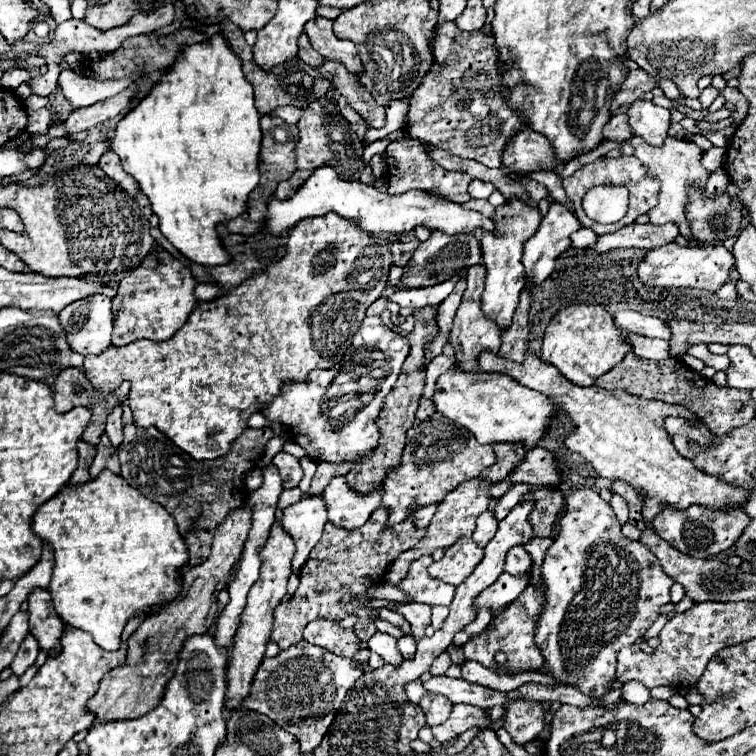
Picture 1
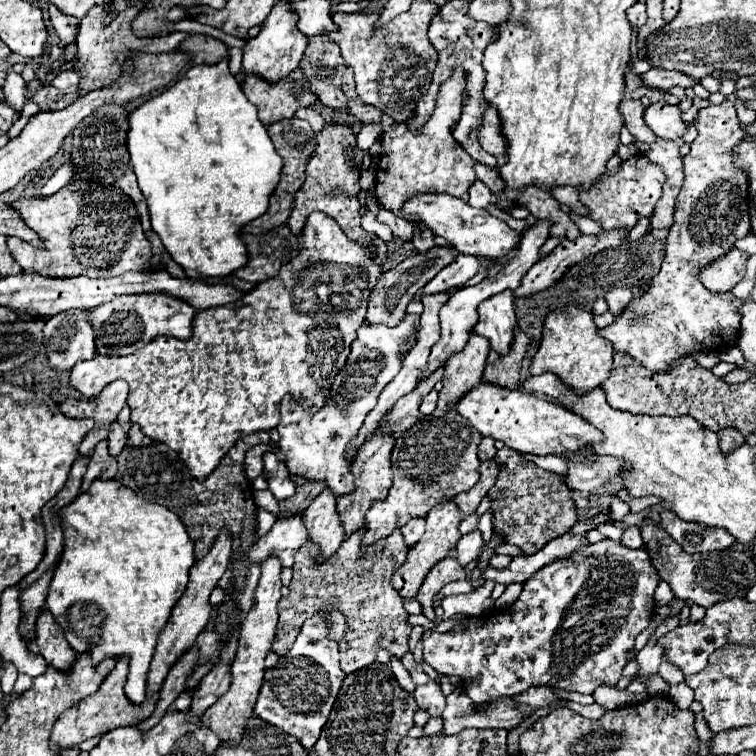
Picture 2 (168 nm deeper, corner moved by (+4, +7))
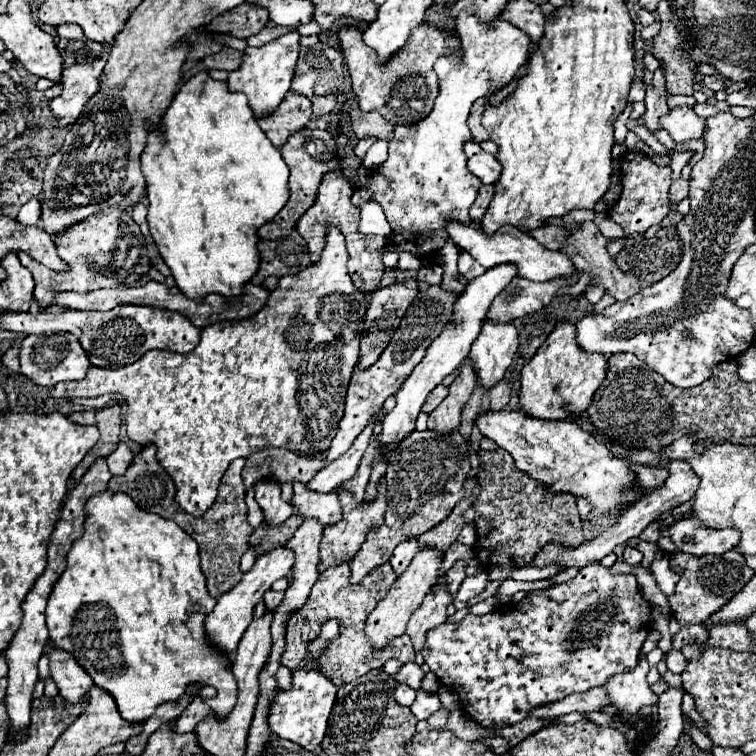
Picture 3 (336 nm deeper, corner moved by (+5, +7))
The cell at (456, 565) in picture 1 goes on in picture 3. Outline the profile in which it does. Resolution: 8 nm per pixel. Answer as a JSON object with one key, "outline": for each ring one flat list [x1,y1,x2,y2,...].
{"outline":[[441,575,439,581,425,595,419,609,413,611,413,617,407,623,407,635,411,637,415,651,419,651,421,645,425,643,425,633,429,629,445,623,445,619,447,619,445,609,451,601,453,601,453,597,449,597,449,589,445,587,445,575]]}

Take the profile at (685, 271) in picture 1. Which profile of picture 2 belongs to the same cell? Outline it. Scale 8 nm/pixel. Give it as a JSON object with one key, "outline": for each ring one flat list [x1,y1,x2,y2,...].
{"outline":[[732,249,722,259,718,259,712,265,708,265,706,269,702,269,698,277,700,277,702,285,708,291,728,293,728,291,732,291,732,287,736,283,740,283,744,279,746,261,748,261,748,255,744,251]]}

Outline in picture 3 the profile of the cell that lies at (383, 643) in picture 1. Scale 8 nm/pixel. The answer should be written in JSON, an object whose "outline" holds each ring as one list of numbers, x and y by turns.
{"outline":[[397,685,397,689,395,689,395,699,397,699,399,705,411,707,413,701,415,701,415,691,409,689,409,685]]}

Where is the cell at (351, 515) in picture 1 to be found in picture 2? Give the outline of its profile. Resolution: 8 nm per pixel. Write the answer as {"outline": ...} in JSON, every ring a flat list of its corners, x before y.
{"outline":[[330,491,320,493,310,503,308,511,304,511,304,525,308,531,308,539,320,547,316,563,332,557,332,553,336,553,336,549,344,541,344,529,336,513,336,499]]}

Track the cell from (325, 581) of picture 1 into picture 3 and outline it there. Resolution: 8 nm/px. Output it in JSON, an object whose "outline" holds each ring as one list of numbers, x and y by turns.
{"outline":[[343,561,341,565,333,565,333,567,325,569,319,575,317,583,313,585,311,595,305,601,305,605,289,615,287,633,285,633,285,651,281,655,281,663,285,667,295,669,297,665,301,665,301,661,305,661,307,641,311,641,317,635,321,621,325,621,329,617,337,617,341,621,341,637,337,639,337,645,333,645,333,649,329,649,329,653,325,653,325,661,321,661,321,671,325,675,329,675,335,685,351,683,371,669,381,669,387,659,397,659,401,663,413,661,415,649,407,635,395,637,393,641,389,641,389,645,385,649,373,649,373,645,369,643,369,639,365,635,365,621,367,621,369,613,385,597,391,583,397,579,393,567,389,563,383,563,383,565,375,567,367,577,363,577,363,581,357,585,351,585,349,577,351,577,349,561]]}

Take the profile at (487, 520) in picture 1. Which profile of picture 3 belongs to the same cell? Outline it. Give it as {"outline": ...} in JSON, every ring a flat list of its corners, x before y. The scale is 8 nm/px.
{"outline":[[459,559,459,561,455,561,455,565,447,571,447,589,451,591,451,595,455,595,455,591,459,589,459,585,461,585,461,581,467,577,465,575,465,569,467,569,467,561,465,559]]}

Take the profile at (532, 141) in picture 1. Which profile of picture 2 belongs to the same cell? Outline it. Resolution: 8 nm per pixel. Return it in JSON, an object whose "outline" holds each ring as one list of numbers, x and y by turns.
{"outline":[[486,107,484,117,482,117,482,125,480,125,480,145,482,149,486,149,492,155,506,155,506,139,500,131,500,117,498,111,494,107]]}

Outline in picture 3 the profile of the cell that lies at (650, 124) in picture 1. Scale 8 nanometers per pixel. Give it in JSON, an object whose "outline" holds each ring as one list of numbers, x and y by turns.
{"outline":[[679,105,671,109,667,115,661,115,659,123,677,143,685,139,699,139,705,127,705,119,697,117,695,111,687,105]]}

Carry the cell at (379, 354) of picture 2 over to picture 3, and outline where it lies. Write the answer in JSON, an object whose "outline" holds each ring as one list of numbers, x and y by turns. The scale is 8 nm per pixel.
{"outline":[[301,481,293,483,293,491,295,495,291,503,299,507,301,517,317,517,323,525,331,525,333,521,341,519,341,503,335,491,319,493]]}

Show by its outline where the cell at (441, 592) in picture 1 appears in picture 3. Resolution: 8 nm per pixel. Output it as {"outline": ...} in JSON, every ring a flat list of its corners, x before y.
{"outline":[[481,571,475,577,465,577,461,587,459,587,459,591,457,591,457,595,455,595,455,599,467,603,471,597,479,595,485,589,485,585,487,585,487,573,485,571]]}

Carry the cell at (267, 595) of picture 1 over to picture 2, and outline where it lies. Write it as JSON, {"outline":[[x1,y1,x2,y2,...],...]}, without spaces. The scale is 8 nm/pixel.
{"outline":[[270,557,266,563,262,563,262,575,260,575,260,583,258,583,258,589,254,595,254,605,244,615,242,625,240,625,238,651,236,651,236,659,232,663,232,685,230,685,228,693,224,693,218,699,218,703,214,703,202,715,202,723,208,725,208,729,212,729,218,735,218,739,228,745,238,745,238,741,242,741,244,731,246,731,246,721,252,717,254,701,258,699,258,689,262,687,262,677,266,671,264,659,276,637,276,623,278,623,276,605,280,601,280,587,282,587,280,571,282,571,282,565,276,557,274,559]]}

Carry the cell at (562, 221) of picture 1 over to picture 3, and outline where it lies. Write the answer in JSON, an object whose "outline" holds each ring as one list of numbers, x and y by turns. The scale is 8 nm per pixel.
{"outline":[[503,263,503,265,497,265,493,269,487,269,481,277,469,281,467,289,457,297,455,305,453,305,453,319,445,325,445,329,441,331,441,335,429,345,423,361,413,369,413,373,407,377,407,381,403,383,403,387,397,391,395,399,397,399,397,405,393,411,389,411,385,415,385,419,381,421,383,429,381,429,381,435,379,439,383,441,383,445,387,443,387,449,385,449,385,457,381,461,375,461,373,463,373,475,371,475,371,481,367,485,367,491,365,491,365,501,373,499,375,497,375,483,381,479,381,475,385,475,385,463,387,463,387,457,391,455,391,451,395,447,391,447,391,441,403,441,409,431,415,429,415,419,421,411,421,405,425,403,425,397,429,395,429,391,433,391,441,381,443,377,447,377,449,373,453,373,459,363,469,355,469,347,471,343,475,341,475,337,479,335,481,331,481,325,485,321,485,313,489,311,489,303,493,301,493,297,497,297,497,293,501,293,501,289,505,289,509,285,509,281,517,277,517,267,513,263]]}

